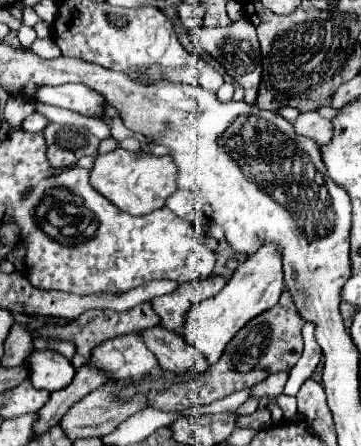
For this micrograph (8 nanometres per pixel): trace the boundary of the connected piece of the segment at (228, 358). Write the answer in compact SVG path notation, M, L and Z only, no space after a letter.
M284 291L282 299L272 311L258 315L246 327L242 327L242 331L238 331L238 335L228 343L226 351L222 353L222 359L214 367L210 367L202 377L198 377L192 383L190 391L188 383L184 383L178 387L170 387L170 391L164 391L162 395L150 395L150 407L180 413L186 407L210 405L212 401L232 395L234 391L250 389L272 373L290 371L302 355L302 325L304 319L298 315L298 311L294 311L294 303L290 303L290 295L286 295Z

